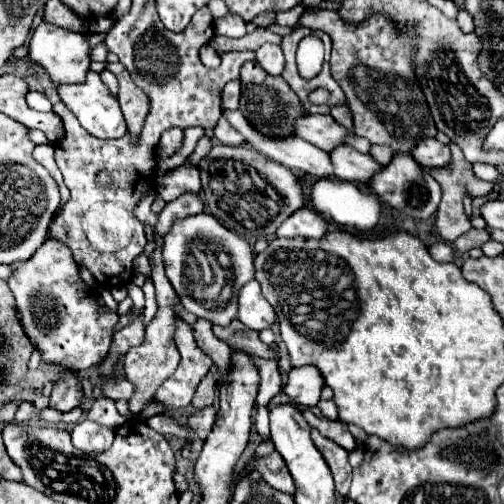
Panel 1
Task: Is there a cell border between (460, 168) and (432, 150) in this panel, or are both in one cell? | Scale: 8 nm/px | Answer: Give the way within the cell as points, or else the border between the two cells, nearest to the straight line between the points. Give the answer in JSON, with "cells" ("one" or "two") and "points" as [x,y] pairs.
{"cells":"two","points":[[426,169],[446,168],[447,166],[451,165],[452,152],[449,148],[449,145]]}

